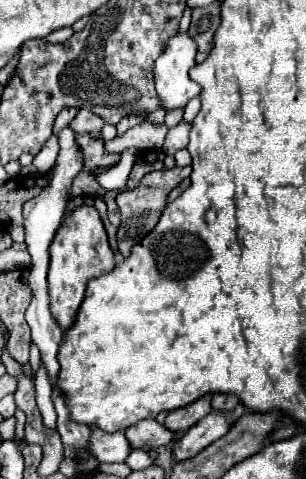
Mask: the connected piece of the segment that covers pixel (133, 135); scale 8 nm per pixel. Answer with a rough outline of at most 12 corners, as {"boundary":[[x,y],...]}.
{"boundary":[[143,122],[111,142],[109,152],[161,148],[165,124]]}

